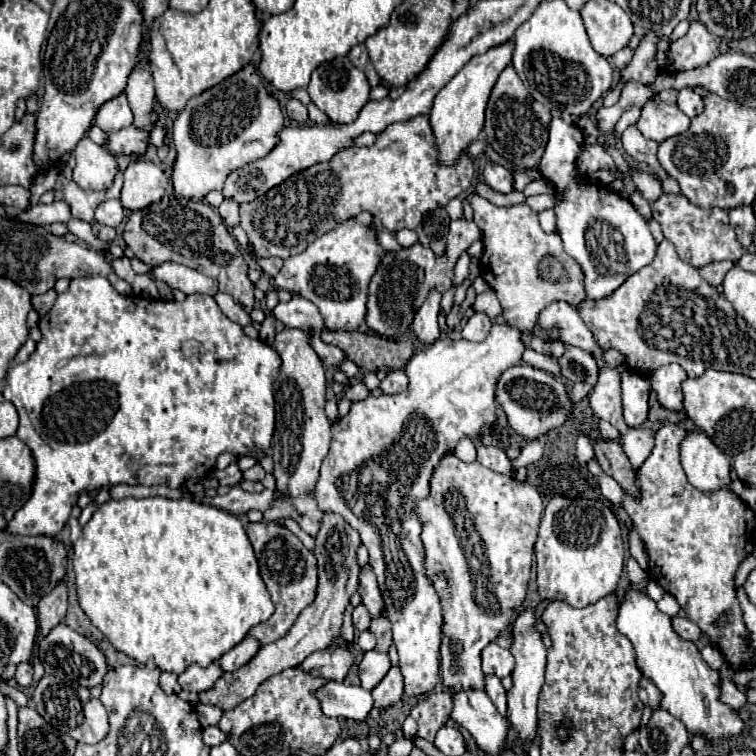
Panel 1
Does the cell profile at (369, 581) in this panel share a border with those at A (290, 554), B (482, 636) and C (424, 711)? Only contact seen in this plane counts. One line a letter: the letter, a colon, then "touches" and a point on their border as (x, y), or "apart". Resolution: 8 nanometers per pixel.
A: apart
B: apart
C: apart

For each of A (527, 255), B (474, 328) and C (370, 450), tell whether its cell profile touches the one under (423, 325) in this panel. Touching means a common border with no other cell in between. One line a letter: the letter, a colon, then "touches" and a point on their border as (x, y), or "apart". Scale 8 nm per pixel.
A: apart
B: apart
C: touches (433, 342)

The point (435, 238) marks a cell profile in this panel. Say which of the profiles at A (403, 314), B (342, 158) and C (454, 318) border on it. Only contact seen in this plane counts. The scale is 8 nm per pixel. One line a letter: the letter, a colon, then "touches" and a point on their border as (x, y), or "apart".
A: touches (444, 245)
B: touches (428, 211)
C: apart

